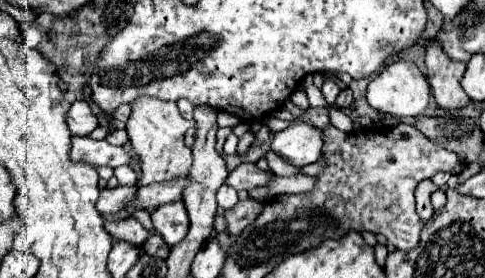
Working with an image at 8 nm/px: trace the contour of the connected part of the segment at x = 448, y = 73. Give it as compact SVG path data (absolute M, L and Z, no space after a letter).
M429 39L425 47L425 67L429 85L439 107L459 109L469 103L469 97L467 93L463 93L463 87L459 83L465 73L465 63L451 61L443 53L443 49L439 49L439 41L435 39Z

